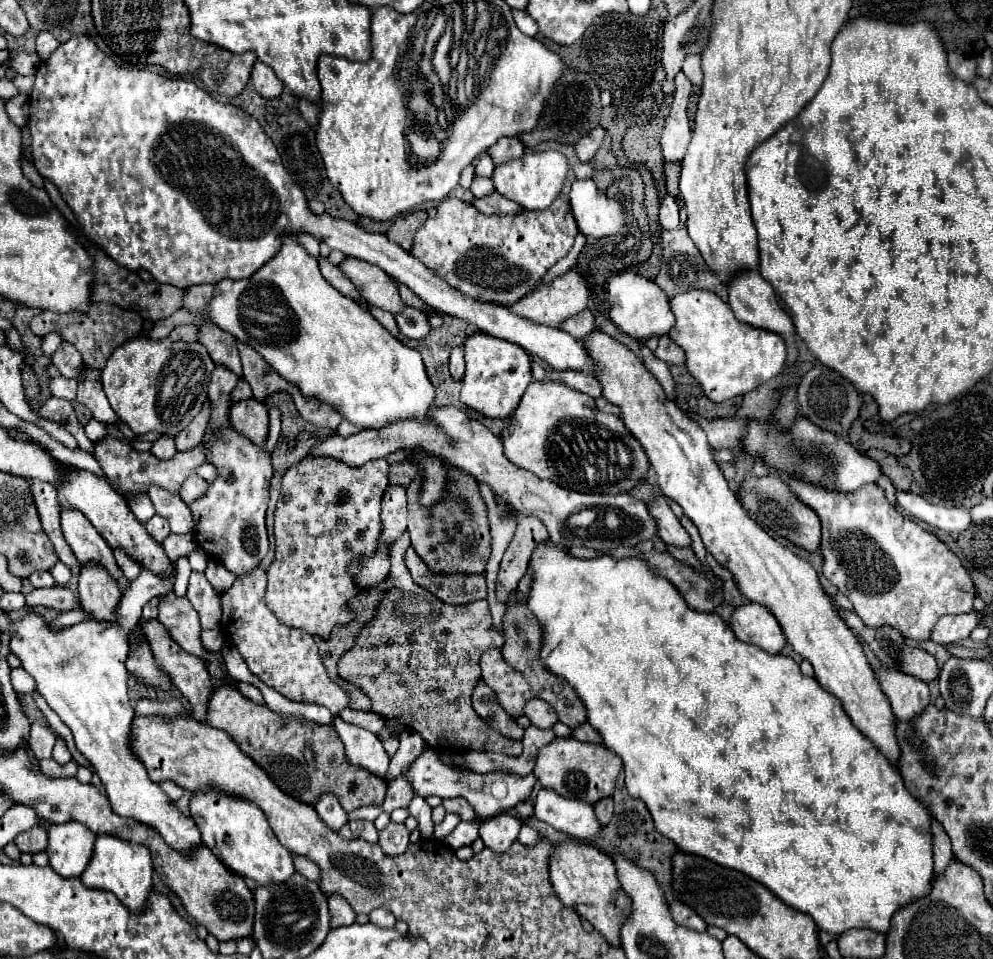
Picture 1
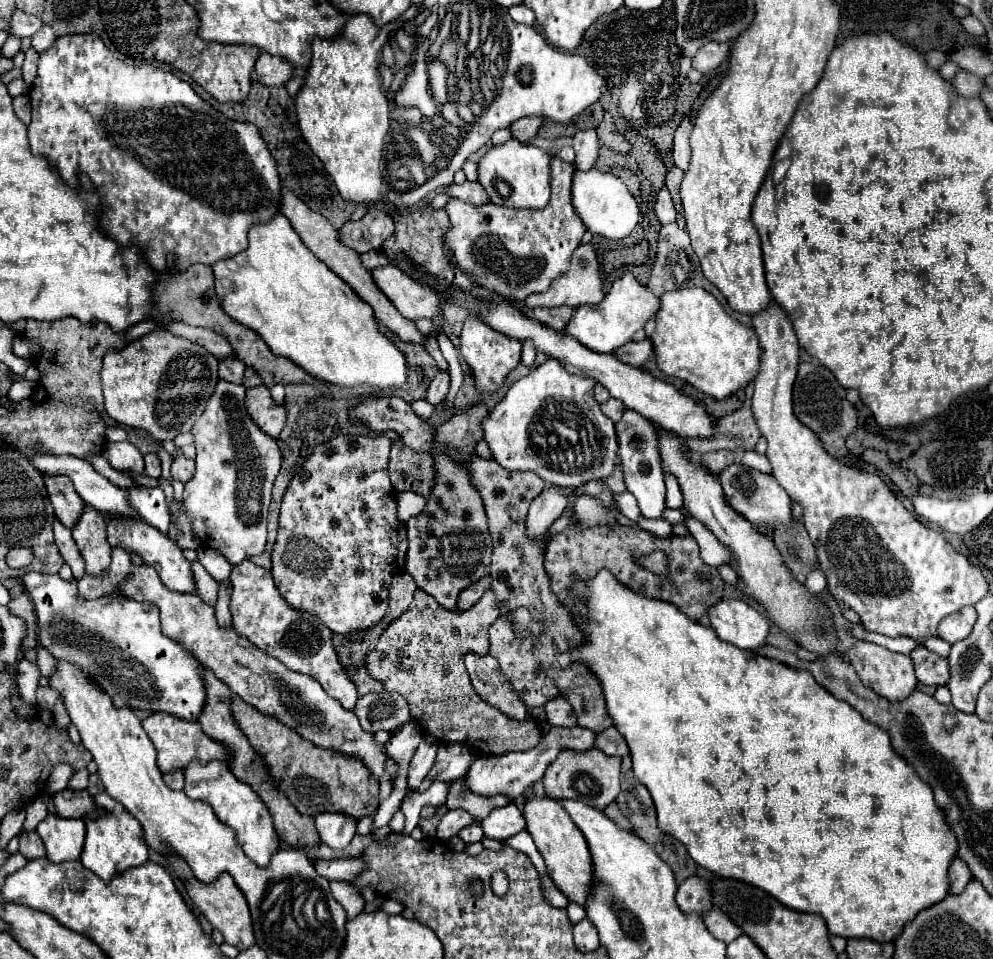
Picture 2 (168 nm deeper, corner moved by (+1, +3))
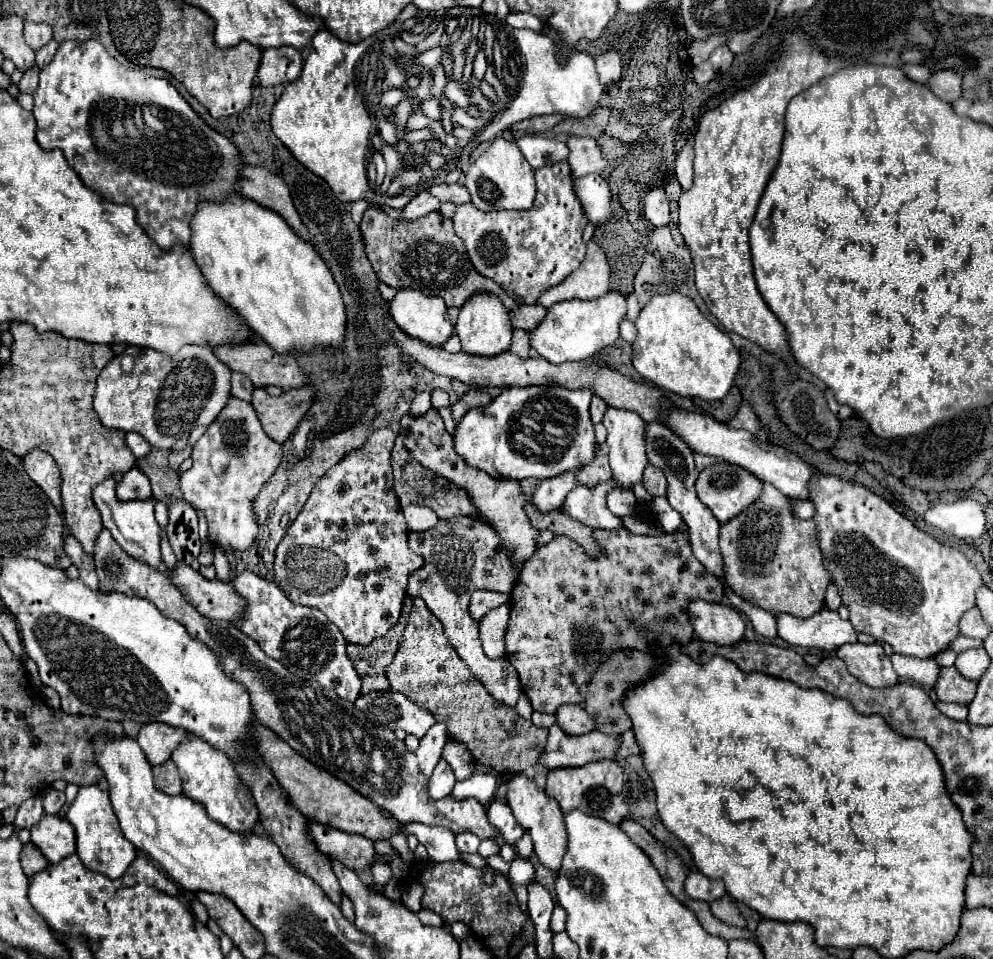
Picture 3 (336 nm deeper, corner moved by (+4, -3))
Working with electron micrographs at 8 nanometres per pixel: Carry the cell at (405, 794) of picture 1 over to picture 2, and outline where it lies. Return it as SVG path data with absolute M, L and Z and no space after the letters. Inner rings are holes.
M423 737L421 745L417 747L417 751L409 763L409 771L407 771L407 789L409 791L417 791L417 787L421 785L421 781L433 767L435 755L437 755L437 741L433 737Z

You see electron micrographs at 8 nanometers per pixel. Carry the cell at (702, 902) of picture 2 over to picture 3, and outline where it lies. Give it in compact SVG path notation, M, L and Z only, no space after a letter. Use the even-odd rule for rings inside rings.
M690 871L686 877L686 893L692 899L712 903L726 895L726 887L724 887L724 881L720 879L710 879L700 871Z

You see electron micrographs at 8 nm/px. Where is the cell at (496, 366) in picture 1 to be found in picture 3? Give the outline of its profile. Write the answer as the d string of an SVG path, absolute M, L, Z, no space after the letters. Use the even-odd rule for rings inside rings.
M476 293L460 307L460 315L456 321L456 335L460 337L464 351L470 355L482 355L482 357L500 355L510 347L512 339L510 315L494 293Z

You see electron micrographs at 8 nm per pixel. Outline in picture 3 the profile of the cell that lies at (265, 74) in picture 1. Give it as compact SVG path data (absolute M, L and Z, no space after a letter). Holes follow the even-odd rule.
M272 47L262 53L258 81L264 87L292 83L302 73L302 53L294 47Z

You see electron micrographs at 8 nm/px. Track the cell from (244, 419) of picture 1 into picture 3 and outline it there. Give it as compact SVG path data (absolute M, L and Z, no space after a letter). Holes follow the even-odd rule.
M310 385L288 389L278 397L268 395L264 389L256 389L252 407L266 435L272 437L276 443L284 443L308 413L314 397L316 389Z

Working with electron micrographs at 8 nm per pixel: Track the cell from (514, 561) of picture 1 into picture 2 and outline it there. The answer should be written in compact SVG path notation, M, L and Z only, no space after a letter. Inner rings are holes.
M547 485L531 501L531 507L529 507L529 513L527 513L527 521L525 521L527 537L533 539L533 541L545 537L549 527L561 517L565 501L567 501L567 497L563 497L563 487Z

